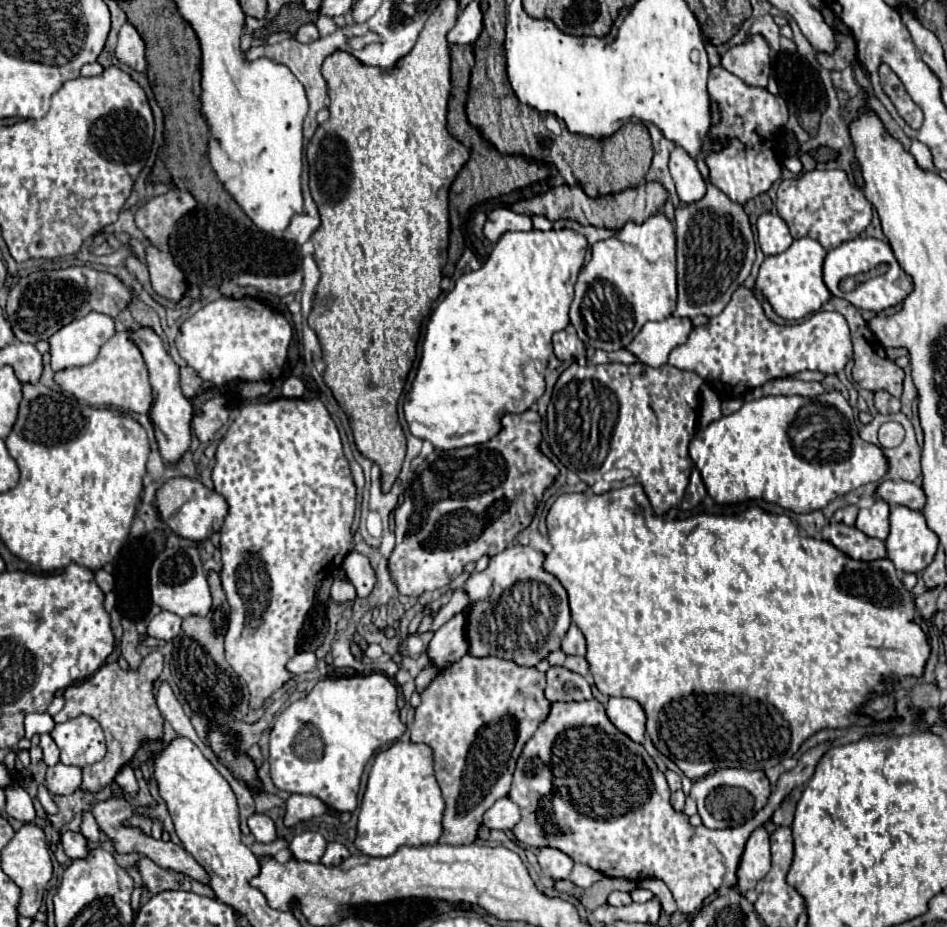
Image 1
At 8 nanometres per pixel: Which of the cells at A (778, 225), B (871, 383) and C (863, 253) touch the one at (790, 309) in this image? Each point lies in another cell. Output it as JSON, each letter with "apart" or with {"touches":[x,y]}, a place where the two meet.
{"A":{"touches":[782,251]},"B":{"touches":[825,303]},"C":{"touches":[823,276]}}

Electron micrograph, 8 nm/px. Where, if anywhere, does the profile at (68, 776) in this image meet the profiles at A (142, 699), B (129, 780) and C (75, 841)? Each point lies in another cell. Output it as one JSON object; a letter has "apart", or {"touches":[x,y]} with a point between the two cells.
{"A":{"touches":[81,777]},"B":"apart","C":"apart"}

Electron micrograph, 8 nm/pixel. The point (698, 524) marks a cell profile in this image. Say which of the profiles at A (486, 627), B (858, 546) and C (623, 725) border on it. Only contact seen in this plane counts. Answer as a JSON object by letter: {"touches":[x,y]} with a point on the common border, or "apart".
{"A":{"touches":[561,585]},"B":{"touches":[848,555]},"C":{"touches":[639,705]}}

